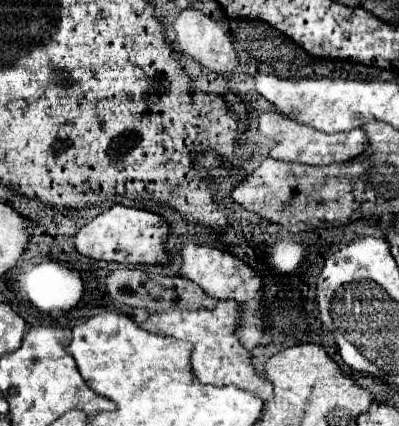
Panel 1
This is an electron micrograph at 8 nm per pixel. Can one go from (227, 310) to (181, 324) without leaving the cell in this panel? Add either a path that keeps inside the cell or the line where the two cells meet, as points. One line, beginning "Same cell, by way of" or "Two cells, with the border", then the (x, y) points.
Same cell, by way of (216, 324), (191, 323)

